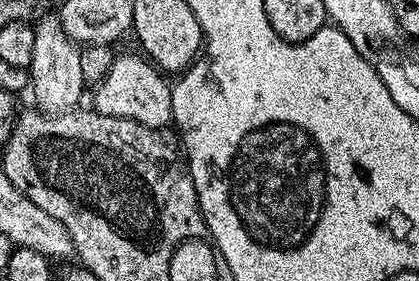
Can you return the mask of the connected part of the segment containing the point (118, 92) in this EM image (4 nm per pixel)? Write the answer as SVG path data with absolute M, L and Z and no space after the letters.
M117 54L110 65L110 73L95 84L94 109L100 115L126 117L147 127L167 128L172 123L172 87L167 83L159 67L153 65L143 54Z

